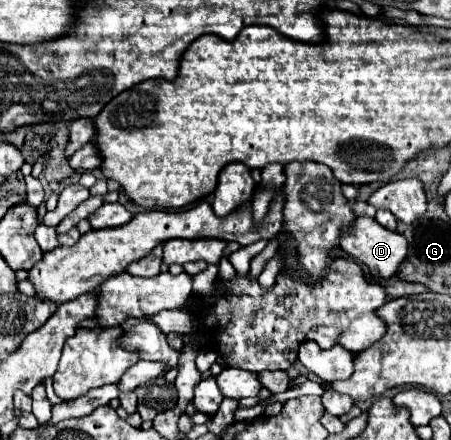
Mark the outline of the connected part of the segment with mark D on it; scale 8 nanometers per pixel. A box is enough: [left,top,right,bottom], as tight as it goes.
[341,217,409,279]

